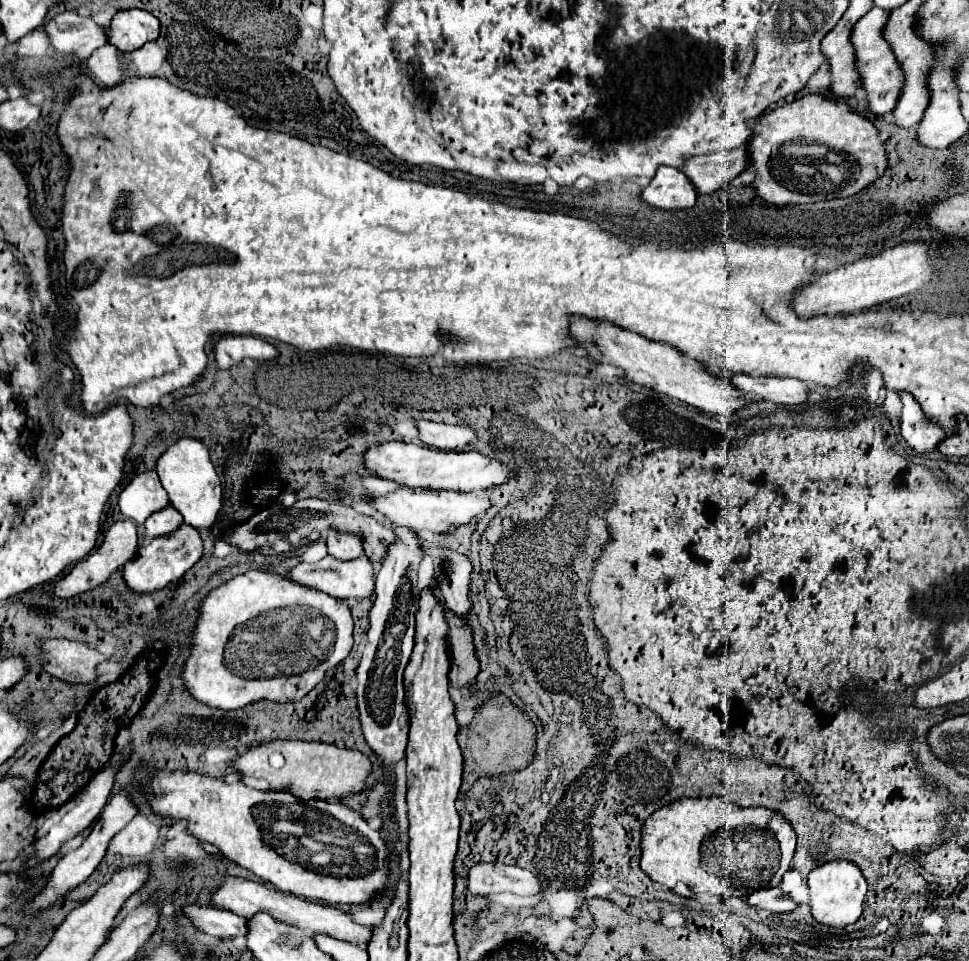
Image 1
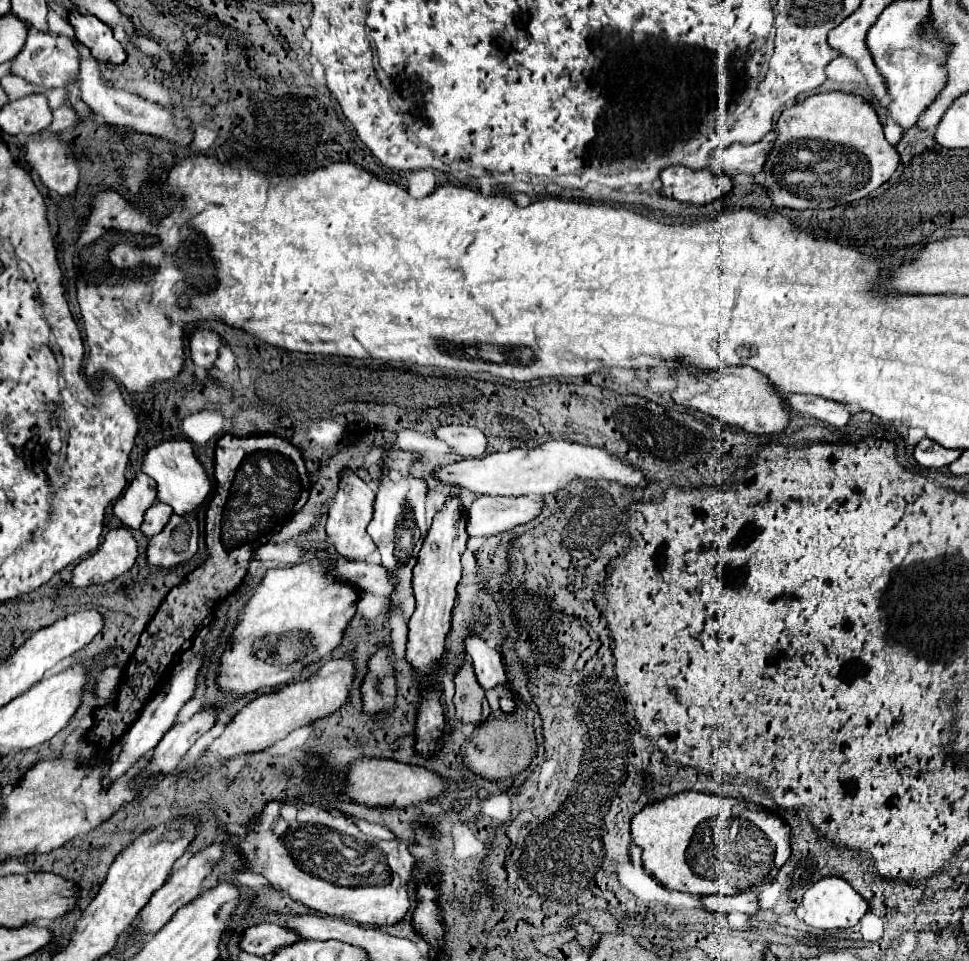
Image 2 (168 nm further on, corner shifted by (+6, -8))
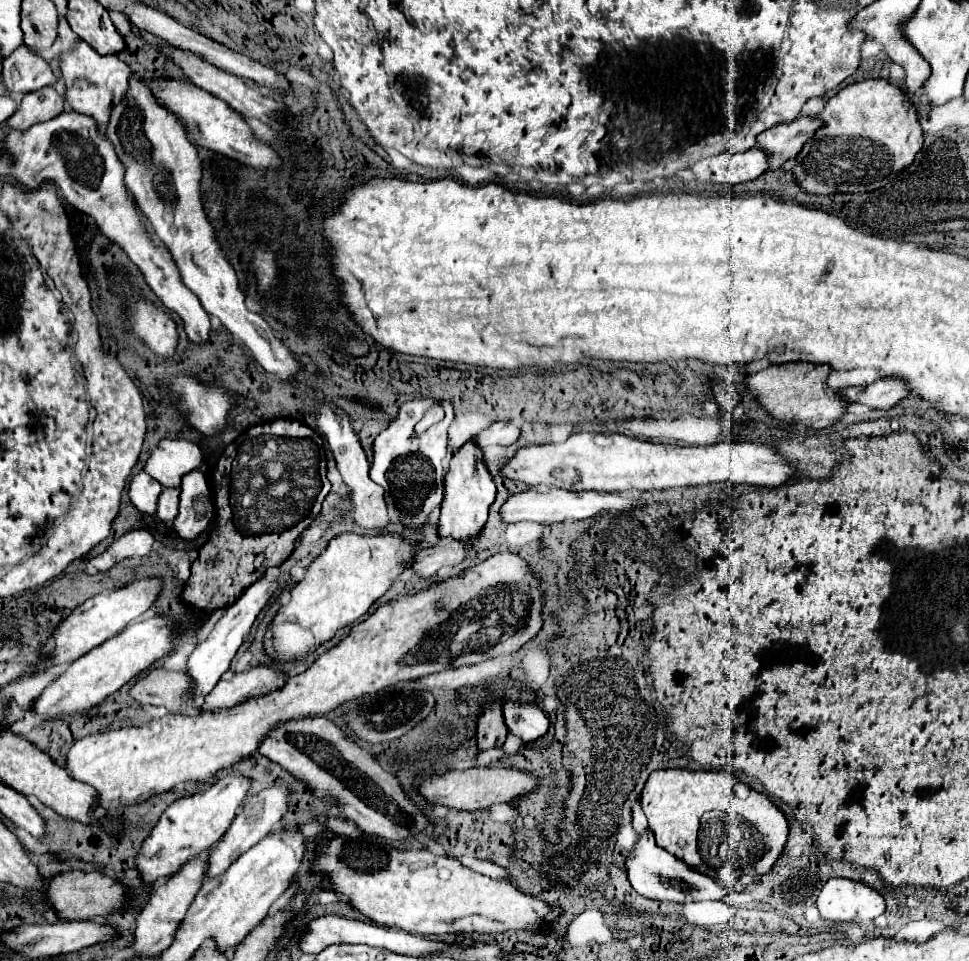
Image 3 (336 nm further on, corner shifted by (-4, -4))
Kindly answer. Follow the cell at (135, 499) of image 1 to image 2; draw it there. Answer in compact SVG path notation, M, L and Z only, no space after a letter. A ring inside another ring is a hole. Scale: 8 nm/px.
M140 473L114 503L114 513L132 529L140 529L146 509L156 501L156 483L148 475Z

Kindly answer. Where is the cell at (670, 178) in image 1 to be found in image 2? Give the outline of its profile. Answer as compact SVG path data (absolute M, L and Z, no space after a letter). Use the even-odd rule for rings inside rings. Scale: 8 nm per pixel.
M668 167L660 175L662 195L674 197L684 203L710 203L732 189L732 179L726 173L710 173L708 169L690 167Z

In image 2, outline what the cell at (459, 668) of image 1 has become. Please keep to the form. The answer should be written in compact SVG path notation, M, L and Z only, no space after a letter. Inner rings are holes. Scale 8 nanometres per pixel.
M466 663L456 673L456 693L454 693L454 707L456 717L462 723L480 725L490 717L490 705L486 701L484 689L478 685L474 669L470 663Z

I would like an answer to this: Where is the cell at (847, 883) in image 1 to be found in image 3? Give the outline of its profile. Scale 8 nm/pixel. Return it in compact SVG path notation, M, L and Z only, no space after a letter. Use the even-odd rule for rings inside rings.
M828 879L816 907L826 921L870 921L884 913L884 899L878 891L852 879Z

